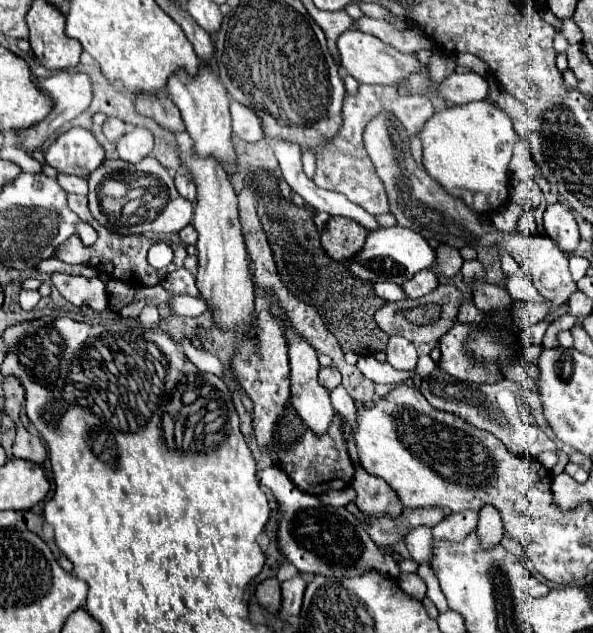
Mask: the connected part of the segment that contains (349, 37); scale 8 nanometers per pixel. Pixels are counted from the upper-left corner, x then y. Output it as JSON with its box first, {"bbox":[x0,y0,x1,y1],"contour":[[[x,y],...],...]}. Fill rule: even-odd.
{"bbox":[337,30,429,86],"contour":[[[347,30],[339,36],[337,48],[341,54],[341,66],[361,84],[385,84],[385,86],[399,86],[403,80],[407,80],[411,74],[429,74],[427,64],[421,64],[417,54],[399,52],[397,48],[381,42],[379,38],[365,34],[361,30]]]}

